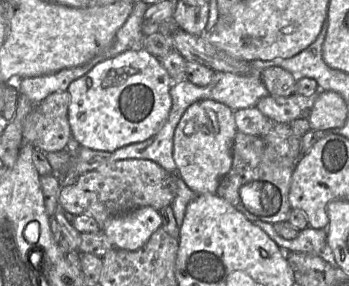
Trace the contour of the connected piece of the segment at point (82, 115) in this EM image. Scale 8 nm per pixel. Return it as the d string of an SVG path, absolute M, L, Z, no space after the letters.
M144 48L128 50L98 63L86 75L74 80L68 87L70 104L68 119L72 136L85 148L113 152L129 144L148 140L165 124L171 107L170 88L173 85L160 59Z

